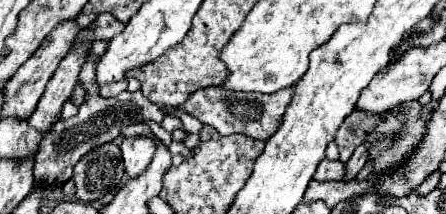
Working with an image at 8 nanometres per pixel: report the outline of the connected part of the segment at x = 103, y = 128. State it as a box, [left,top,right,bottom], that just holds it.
[34,92,164,186]

